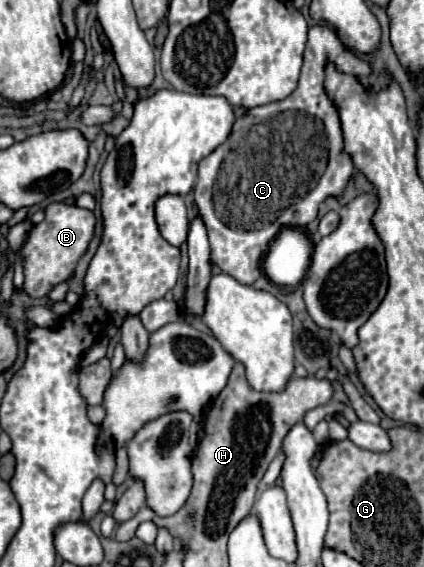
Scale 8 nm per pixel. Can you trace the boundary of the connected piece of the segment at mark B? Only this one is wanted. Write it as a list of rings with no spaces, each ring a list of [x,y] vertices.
[[[51,203],[45,209],[45,219],[39,225],[33,225],[29,239],[21,249],[23,267],[25,267],[25,293],[31,297],[45,297],[53,285],[63,283],[73,271],[77,261],[87,251],[87,245],[93,237],[95,215],[79,205]]]

